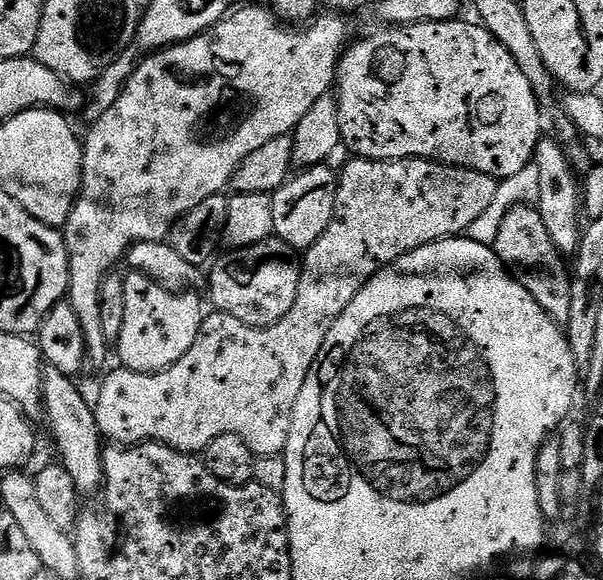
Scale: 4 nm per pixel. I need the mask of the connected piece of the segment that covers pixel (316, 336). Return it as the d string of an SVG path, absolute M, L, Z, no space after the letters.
M351 158L348 161L348 164L343 168L343 172L341 168L338 173L339 185L335 195L333 218L329 222L325 234L321 234L321 238L317 238L317 242L313 247L306 249L305 255L302 257L301 282L299 283L297 302L293 306L293 310L289 310L289 314L285 314L285 318L281 318L281 322L277 322L268 328L251 328L237 318L212 311L210 314L204 315L199 337L197 342L193 342L193 346L189 346L189 354L185 354L176 364L169 366L163 372L131 372L128 368L116 367L116 372L111 372L104 378L103 385L99 388L99 397L93 400L99 434L104 441L115 446L164 444L177 449L178 452L199 454L209 446L209 442L213 442L213 438L221 438L221 434L237 434L237 438L241 438L241 442L245 442L245 446L249 446L249 450L255 453L256 457L282 454L287 449L287 443L289 442L289 426L293 418L293 406L297 406L297 394L301 394L301 386L305 386L305 378L309 374L321 346L325 346L325 338L329 334L329 330L333 330L333 322L337 322L337 318L341 318L341 314L345 314L345 306L349 306L349 302L353 302L353 298L382 268L388 268L389 265L394 264L396 260L400 260L407 252L412 252L421 246L432 244L438 240L462 237L469 225L477 222L480 214L485 214L486 208L492 204L493 197L497 195L499 189L499 180L494 176L481 174L477 170L469 170L468 168L454 168L452 164L440 164L438 160L364 160L362 158Z

